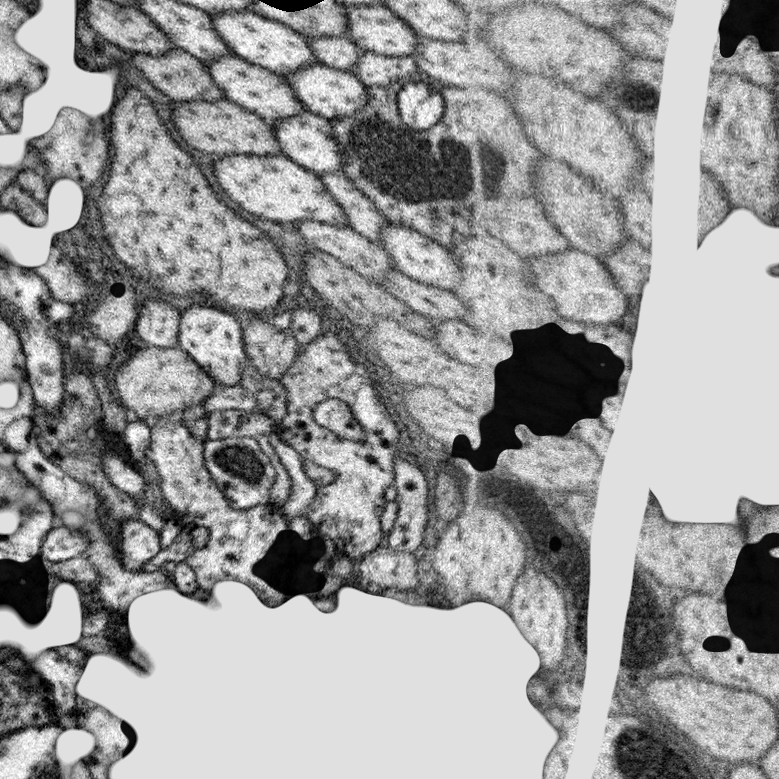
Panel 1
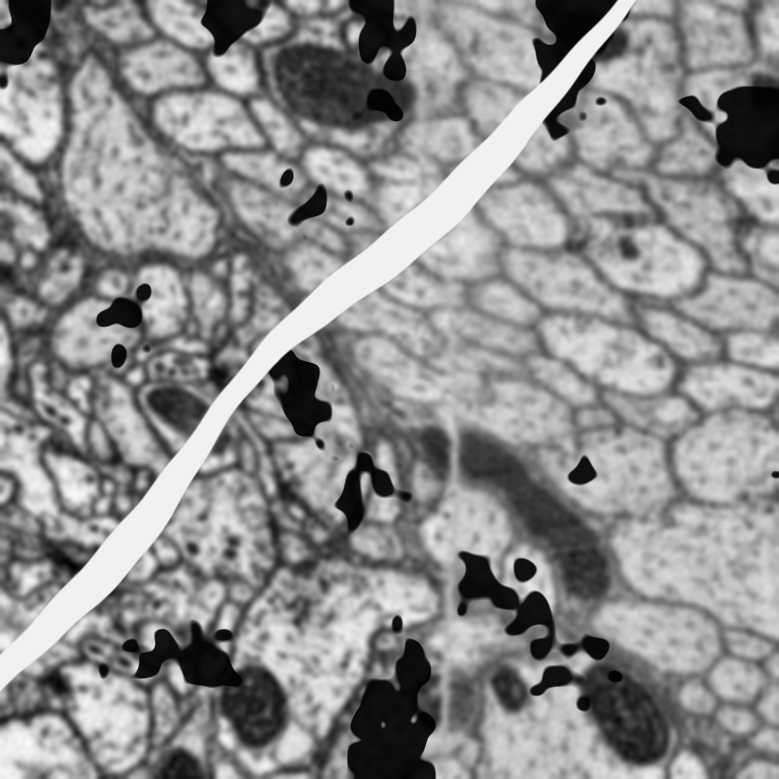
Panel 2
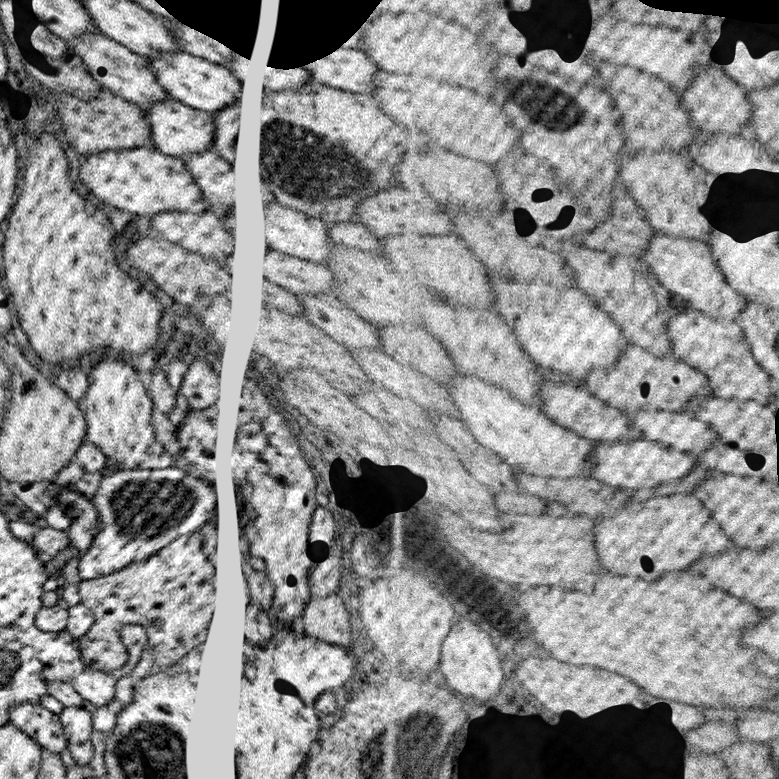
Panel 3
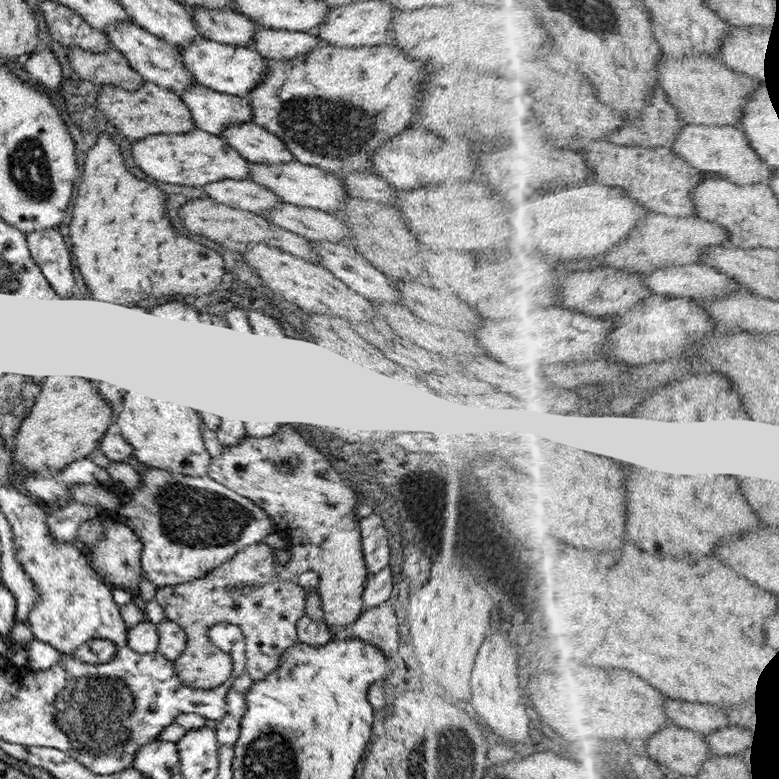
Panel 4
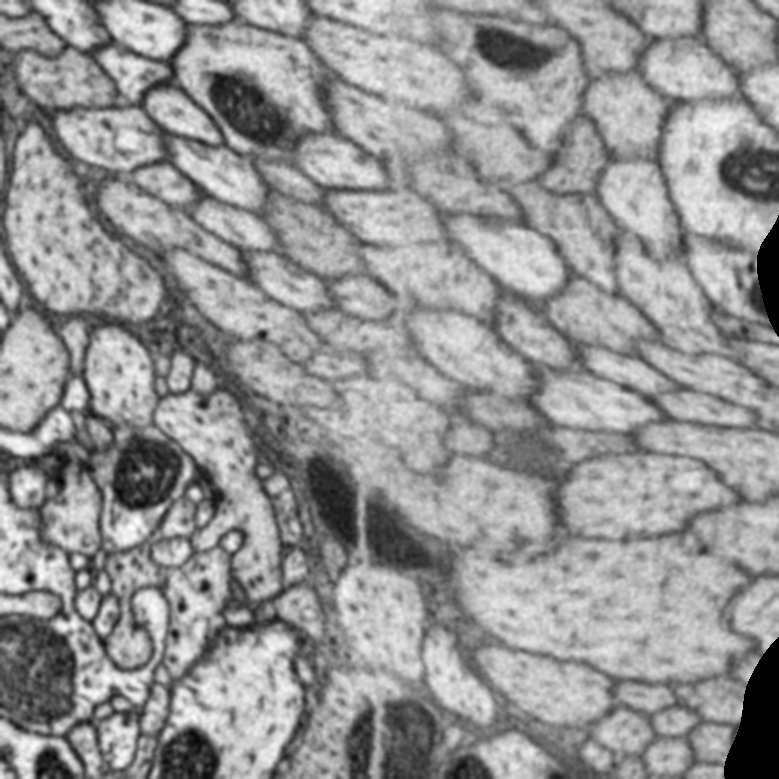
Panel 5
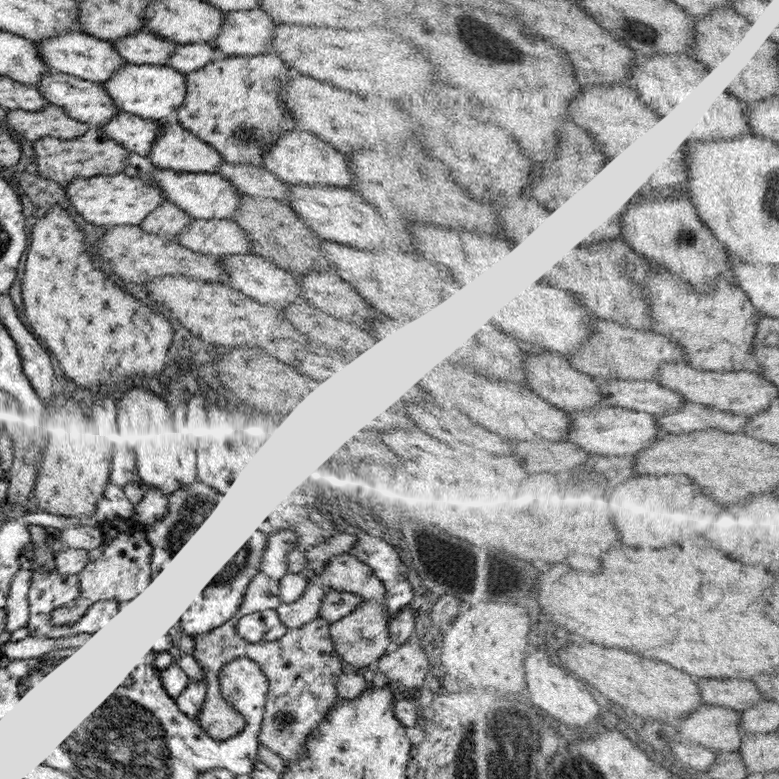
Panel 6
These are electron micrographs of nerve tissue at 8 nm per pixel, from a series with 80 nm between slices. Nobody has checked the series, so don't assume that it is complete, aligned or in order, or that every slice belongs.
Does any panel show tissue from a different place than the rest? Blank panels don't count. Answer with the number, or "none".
none

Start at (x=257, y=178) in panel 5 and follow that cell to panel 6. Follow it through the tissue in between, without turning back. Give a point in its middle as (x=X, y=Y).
(x=206, y=196)

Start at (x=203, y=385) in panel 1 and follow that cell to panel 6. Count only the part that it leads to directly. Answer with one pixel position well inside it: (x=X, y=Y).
(x=79, y=466)

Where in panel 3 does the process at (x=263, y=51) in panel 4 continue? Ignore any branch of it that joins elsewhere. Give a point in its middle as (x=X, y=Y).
(x=271, y=74)

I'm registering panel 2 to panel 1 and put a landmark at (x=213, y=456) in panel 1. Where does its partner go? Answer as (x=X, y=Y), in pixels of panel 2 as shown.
(x=153, y=397)

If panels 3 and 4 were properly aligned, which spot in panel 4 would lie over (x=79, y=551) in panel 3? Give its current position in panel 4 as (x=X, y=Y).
(x=136, y=547)

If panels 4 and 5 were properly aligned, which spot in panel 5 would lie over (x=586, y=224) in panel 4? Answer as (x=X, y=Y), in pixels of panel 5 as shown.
(x=540, y=269)

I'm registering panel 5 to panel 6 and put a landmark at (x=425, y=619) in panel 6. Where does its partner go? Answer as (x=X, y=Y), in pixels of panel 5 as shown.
(x=314, y=573)

